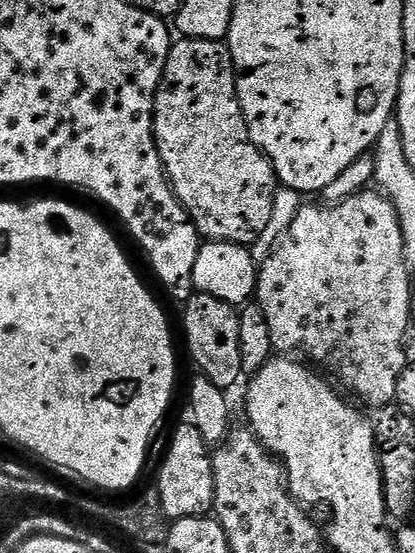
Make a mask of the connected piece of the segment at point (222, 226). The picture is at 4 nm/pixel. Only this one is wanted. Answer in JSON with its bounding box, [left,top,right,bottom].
[155,38,277,245]

